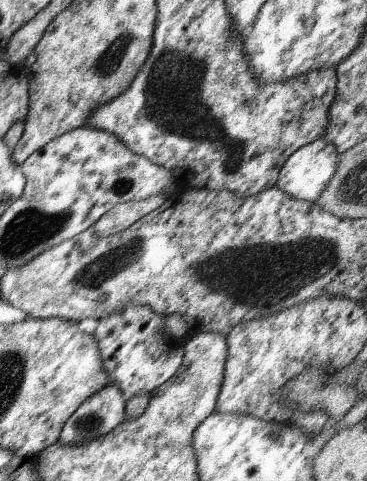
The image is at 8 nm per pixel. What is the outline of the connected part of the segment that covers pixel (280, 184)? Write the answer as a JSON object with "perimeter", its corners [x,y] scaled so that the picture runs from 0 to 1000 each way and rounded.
{"perimeter":[[[869,285],[820,308],[809,308],[798,320],[787,322],[766,345],[747,385],[766,399],[782,399],[804,416],[858,420],[869,412],[869,403],[880,399],[886,378],[902,370],[902,362],[918,349],[924,318],[926,314],[913,316],[913,306],[902,297],[886,295],[877,285]]]}

